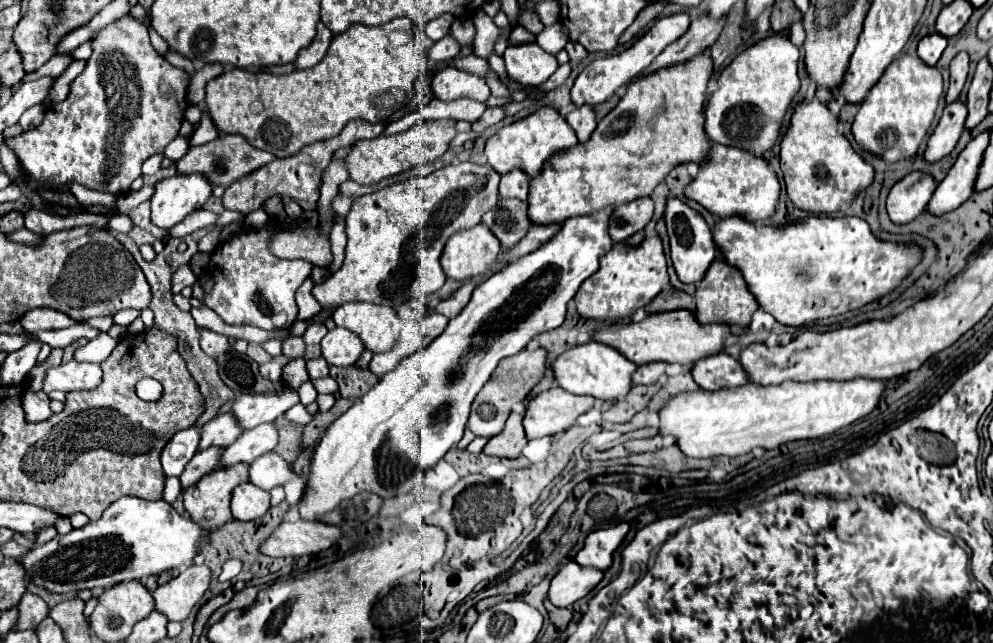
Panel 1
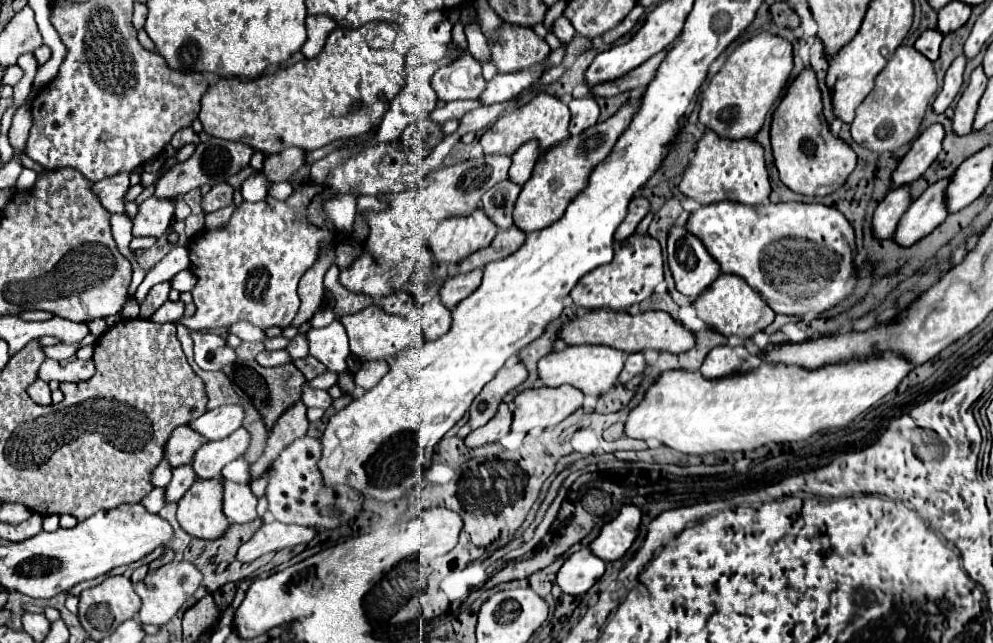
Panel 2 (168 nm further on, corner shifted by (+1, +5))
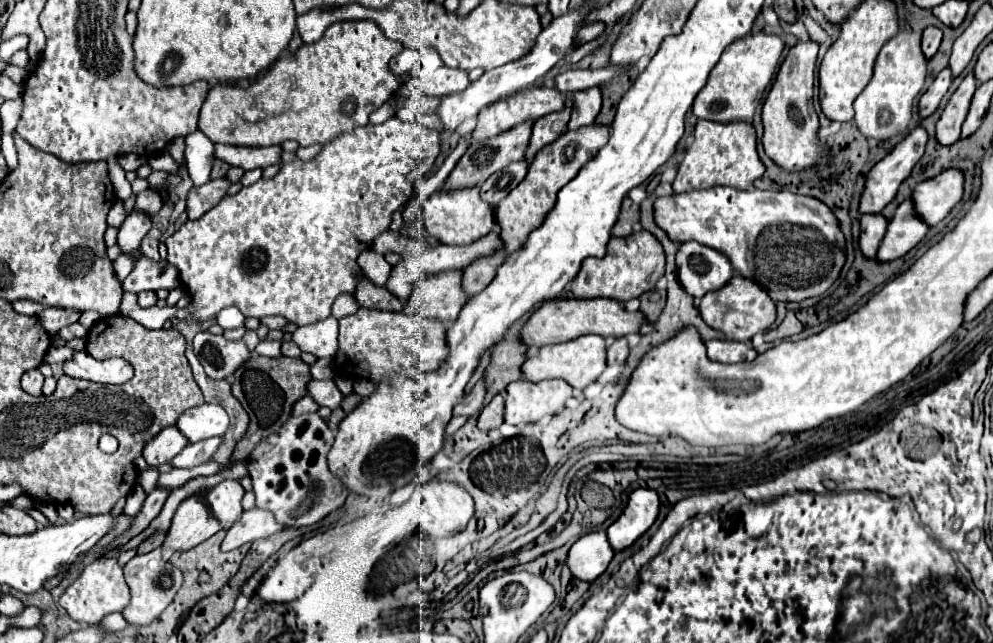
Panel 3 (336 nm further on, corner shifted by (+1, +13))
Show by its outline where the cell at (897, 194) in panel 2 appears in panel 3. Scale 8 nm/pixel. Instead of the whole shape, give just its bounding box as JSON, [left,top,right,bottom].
[860,215,888,259]

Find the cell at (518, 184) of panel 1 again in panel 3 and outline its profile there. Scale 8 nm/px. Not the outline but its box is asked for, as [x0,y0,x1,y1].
[526,93,574,163]

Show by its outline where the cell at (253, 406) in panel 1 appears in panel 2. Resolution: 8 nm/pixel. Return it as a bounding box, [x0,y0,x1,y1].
[190,405,246,441]

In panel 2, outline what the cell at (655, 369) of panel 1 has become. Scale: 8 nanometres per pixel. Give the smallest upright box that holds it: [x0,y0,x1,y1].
[618,353,646,383]

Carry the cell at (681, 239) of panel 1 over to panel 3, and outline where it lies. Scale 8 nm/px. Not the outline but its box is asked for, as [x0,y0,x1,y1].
[676,241,734,299]

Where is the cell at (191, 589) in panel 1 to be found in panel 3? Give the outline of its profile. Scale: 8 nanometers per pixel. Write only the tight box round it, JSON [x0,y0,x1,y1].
[122,549,182,625]

